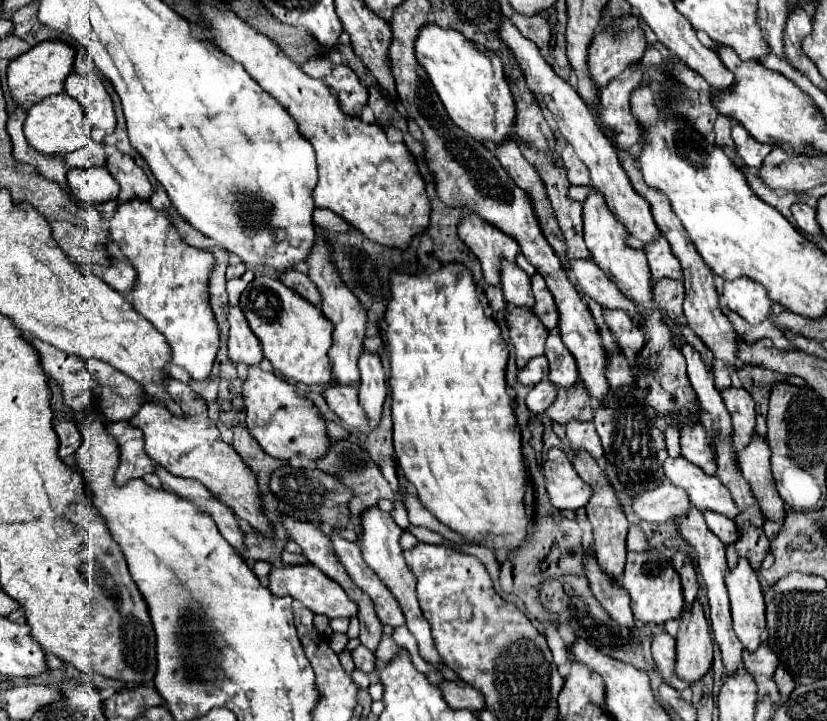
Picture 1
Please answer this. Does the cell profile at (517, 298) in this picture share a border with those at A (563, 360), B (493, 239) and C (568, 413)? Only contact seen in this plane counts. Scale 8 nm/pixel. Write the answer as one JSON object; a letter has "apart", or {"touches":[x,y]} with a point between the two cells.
{"A":"apart","B":{"touches":[500,269]},"C":"apart"}

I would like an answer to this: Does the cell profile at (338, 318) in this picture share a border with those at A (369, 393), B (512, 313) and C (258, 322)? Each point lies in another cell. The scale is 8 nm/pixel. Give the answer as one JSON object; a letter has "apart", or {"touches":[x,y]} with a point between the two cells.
{"A":{"touches":[358,367]},"B":"apart","C":{"touches":[331,341]}}

